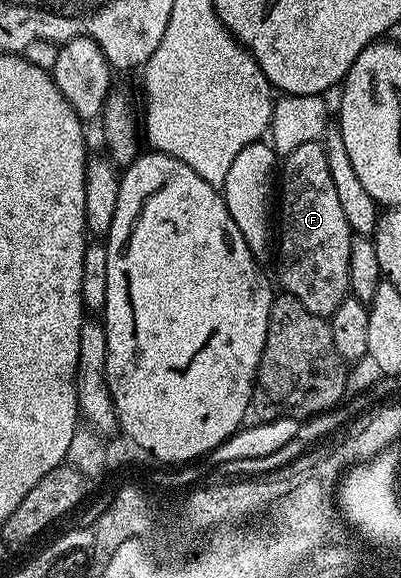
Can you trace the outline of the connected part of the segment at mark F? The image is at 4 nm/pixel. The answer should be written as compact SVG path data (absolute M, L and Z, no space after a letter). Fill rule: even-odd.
M321 141L303 143L295 151L284 154L279 169L279 217L281 213L281 289L297 297L307 311L329 319L343 303L349 293L349 260L351 243L355 236L343 215L339 204L339 194L335 191L335 182L331 180L331 171L327 167L325 146Z

